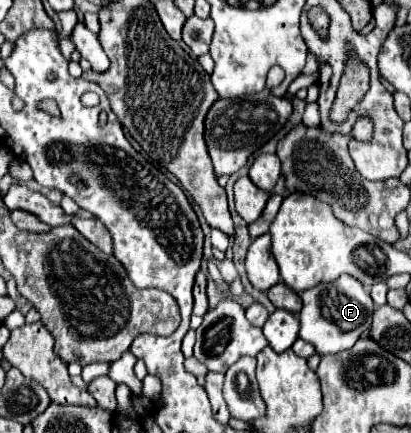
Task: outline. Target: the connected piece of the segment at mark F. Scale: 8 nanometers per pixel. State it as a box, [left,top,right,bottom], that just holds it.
[299,275,373,355]

